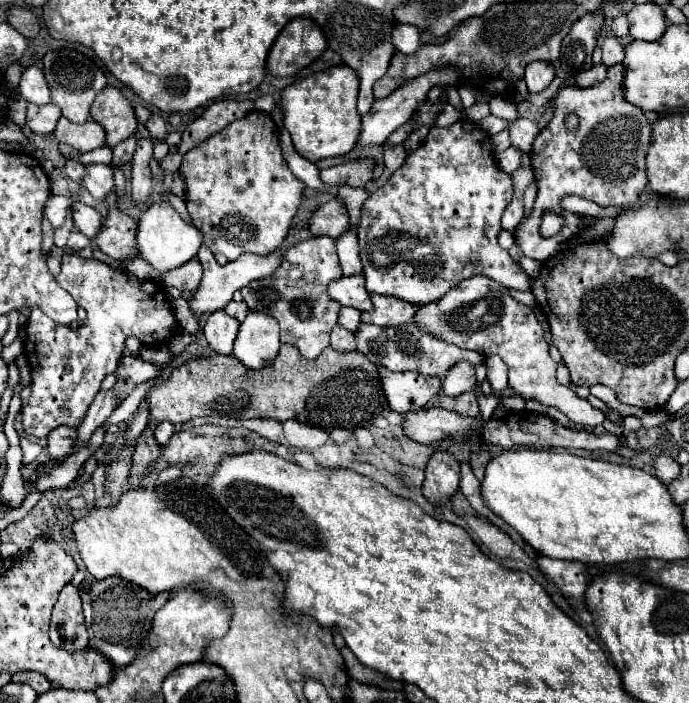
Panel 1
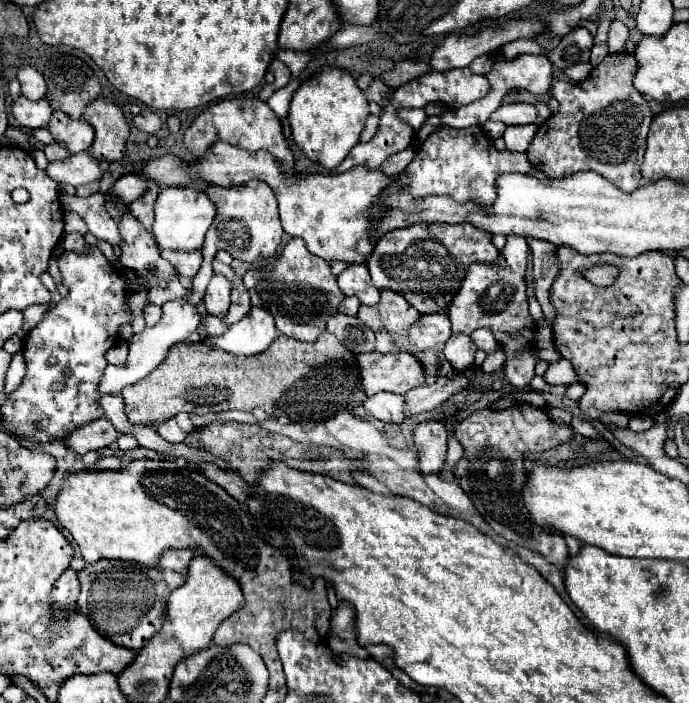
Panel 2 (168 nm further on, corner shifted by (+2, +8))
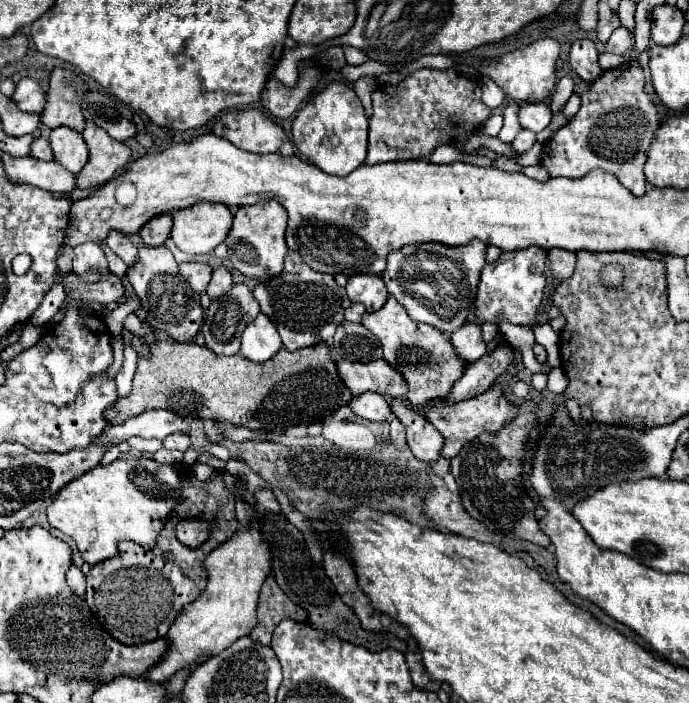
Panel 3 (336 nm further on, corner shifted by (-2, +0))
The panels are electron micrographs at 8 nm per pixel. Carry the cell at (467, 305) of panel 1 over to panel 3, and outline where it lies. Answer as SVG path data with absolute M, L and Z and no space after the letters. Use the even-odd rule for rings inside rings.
M531 247L531 249L515 249L501 253L501 257L495 263L487 263L481 271L479 287L477 287L477 299L475 299L475 317L479 323L495 323L499 325L499 319L507 319L513 325L531 325L537 313L537 307L543 299L543 289L545 289L545 249Z

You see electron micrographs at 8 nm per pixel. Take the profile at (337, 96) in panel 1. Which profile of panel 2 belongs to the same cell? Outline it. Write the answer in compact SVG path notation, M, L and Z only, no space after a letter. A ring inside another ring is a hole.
M327 67L313 79L301 83L289 107L289 125L295 145L319 165L339 165L359 141L369 103L355 79L345 69Z

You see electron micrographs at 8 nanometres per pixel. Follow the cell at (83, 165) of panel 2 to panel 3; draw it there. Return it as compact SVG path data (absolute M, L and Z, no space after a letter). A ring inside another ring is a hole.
M3 153L3 163L5 163L7 177L11 181L29 183L29 185L35 185L39 189L45 189L57 195L65 195L75 189L77 175L67 173L67 169L63 169L63 165L59 165L57 161L45 163L31 155L17 159L17 157Z

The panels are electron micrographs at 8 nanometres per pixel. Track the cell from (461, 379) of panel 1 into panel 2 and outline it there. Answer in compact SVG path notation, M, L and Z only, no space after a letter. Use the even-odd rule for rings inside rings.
M465 333L451 335L449 341L443 347L443 353L445 353L445 357L449 359L449 363L453 365L455 371L465 371L473 363L475 351L477 351L477 347L473 345L471 337L465 335Z

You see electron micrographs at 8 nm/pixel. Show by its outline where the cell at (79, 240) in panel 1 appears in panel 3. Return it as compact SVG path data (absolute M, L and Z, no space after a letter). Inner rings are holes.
M81 243L75 247L73 271L83 281L99 281L103 275L109 273L105 253L99 249L97 243Z

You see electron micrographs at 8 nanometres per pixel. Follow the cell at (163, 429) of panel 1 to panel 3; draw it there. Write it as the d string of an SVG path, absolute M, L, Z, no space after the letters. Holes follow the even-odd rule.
M171 433L163 441L165 449L177 449L177 451L187 451L189 449L189 433Z

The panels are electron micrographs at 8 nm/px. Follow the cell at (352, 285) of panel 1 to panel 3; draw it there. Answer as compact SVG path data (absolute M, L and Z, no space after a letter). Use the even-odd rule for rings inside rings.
M351 275L345 291L351 303L363 303L367 311L379 311L389 297L385 283L379 275Z

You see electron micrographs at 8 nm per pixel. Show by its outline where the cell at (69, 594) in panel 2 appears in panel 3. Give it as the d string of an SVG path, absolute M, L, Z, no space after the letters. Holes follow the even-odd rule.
M71 565L71 569L67 571L67 585L71 587L71 591L73 591L75 595L79 595L79 597L85 595L85 575L81 573L79 567Z

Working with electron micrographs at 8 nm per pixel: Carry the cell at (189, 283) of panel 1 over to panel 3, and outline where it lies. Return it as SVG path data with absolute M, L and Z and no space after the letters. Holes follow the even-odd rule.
M189 261L189 263L181 263L179 265L179 273L185 277L185 281L191 285L191 289L195 293L203 293L211 281L211 265L207 263L197 263L197 261Z

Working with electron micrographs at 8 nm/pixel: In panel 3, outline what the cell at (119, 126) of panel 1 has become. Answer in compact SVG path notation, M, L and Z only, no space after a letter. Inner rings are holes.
M87 121L83 139L89 147L89 161L77 175L77 187L107 183L127 169L131 149L125 143L115 141L105 129L93 125L93 121Z

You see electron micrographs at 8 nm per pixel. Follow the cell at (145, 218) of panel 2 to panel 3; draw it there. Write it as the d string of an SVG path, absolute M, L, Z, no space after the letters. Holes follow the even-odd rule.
M155 215L149 223L145 223L141 229L139 229L139 235L143 239L145 245L163 245L167 239L169 239L169 233L171 233L171 215Z

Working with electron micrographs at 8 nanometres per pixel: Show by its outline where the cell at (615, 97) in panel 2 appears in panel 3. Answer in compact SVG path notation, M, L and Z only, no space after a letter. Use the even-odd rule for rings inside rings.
M625 63L617 69L603 71L601 77L591 83L589 91L581 95L577 115L545 143L541 165L551 177L567 179L581 179L593 169L605 169L613 173L633 195L641 197L647 191L643 165L657 127L659 115L645 93L643 67L637 63Z

